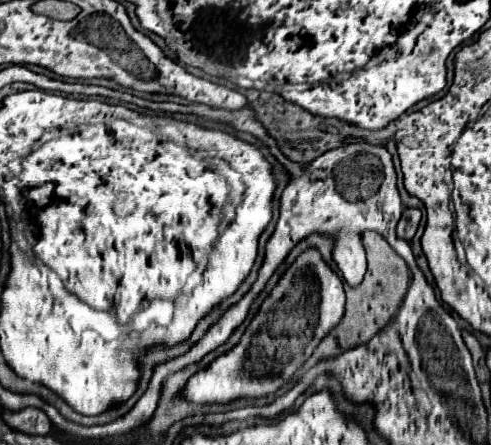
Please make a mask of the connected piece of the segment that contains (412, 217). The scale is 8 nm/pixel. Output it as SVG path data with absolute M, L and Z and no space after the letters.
M405 209L403 215L401 215L401 221L397 225L397 235L399 239L407 239L411 241L415 231L417 231L417 225L421 221L421 211L419 209Z

